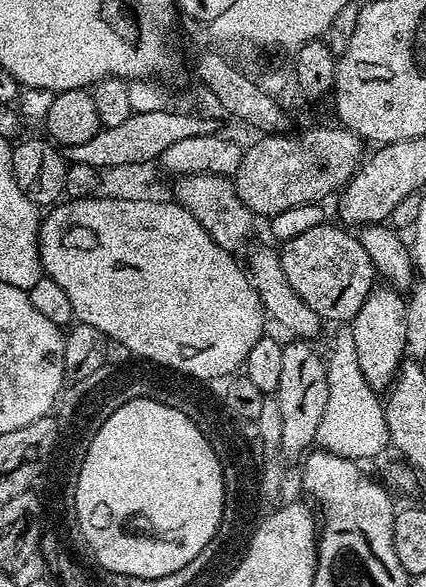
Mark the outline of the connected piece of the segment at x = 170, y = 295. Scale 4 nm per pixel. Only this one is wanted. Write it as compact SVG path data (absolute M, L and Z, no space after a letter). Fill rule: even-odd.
M100 196L78 197L51 206L43 214L40 222L41 270L50 279L54 279L54 283L60 284L62 291L66 291L71 305L74 306L74 315L79 324L98 327L98 331L102 331L107 340L117 340L123 346L128 347L132 355L145 362L161 357L166 364L180 365L182 371L192 373L235 374L250 355L250 349L254 347L254 343L258 343L258 339L265 336L266 314L260 305L260 296L252 286L245 266L241 262L239 265L236 259L233 254L226 252L214 241L206 231L206 227L202 227L202 223L198 223L198 219L190 215L190 211L186 211L172 199L162 202L143 202L131 199L108 199Z

